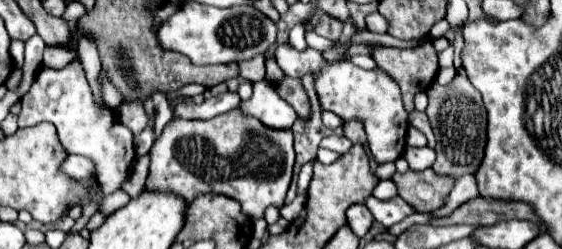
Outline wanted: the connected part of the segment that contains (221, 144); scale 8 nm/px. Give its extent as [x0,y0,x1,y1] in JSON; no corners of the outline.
[145,109,293,219]

